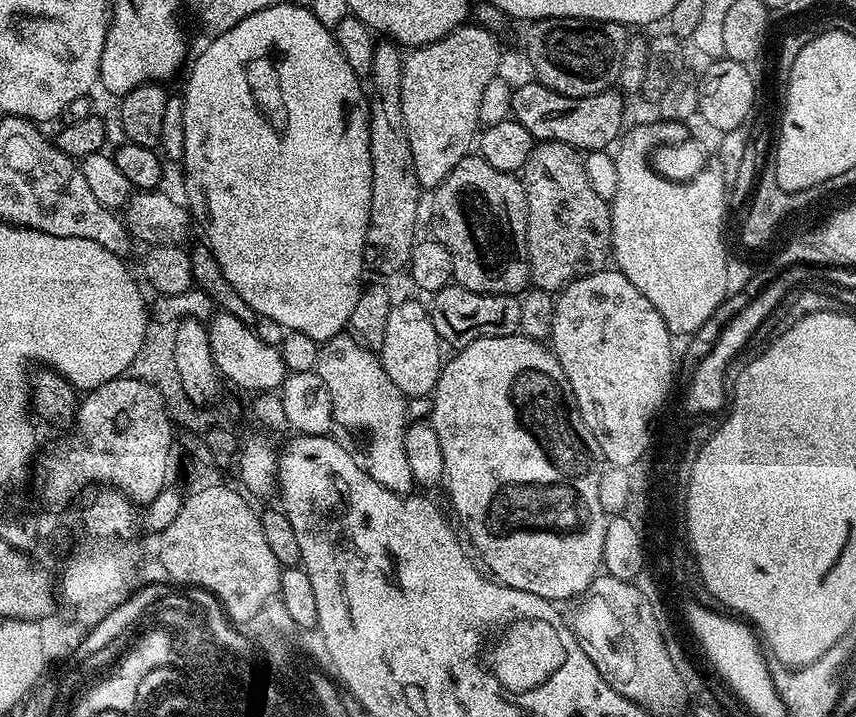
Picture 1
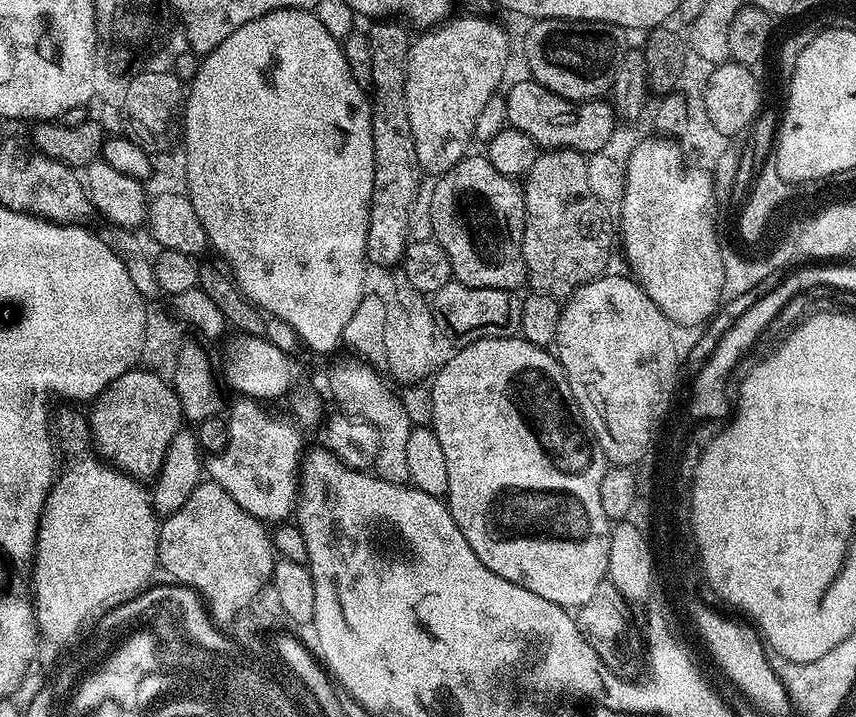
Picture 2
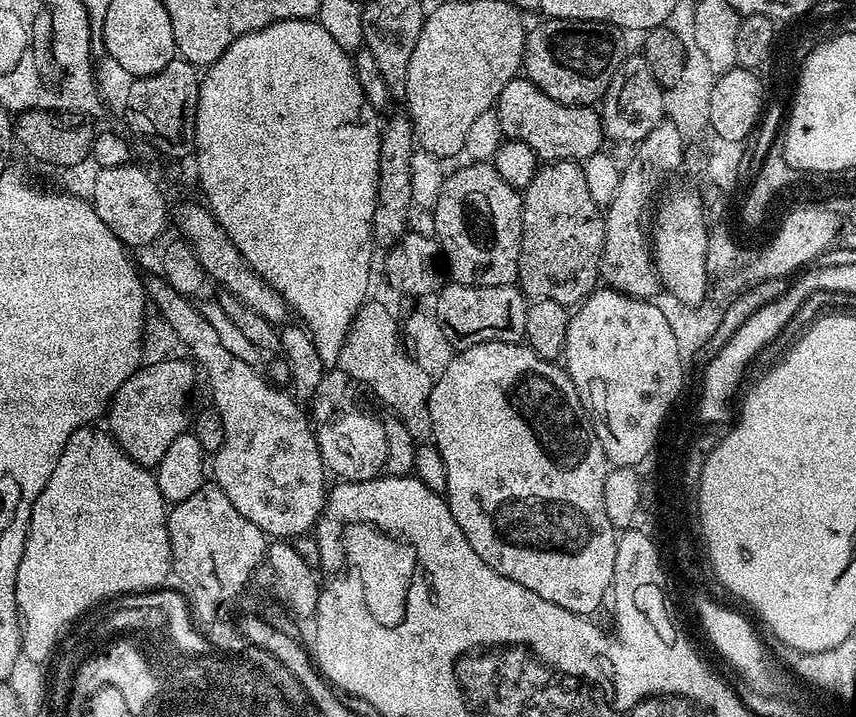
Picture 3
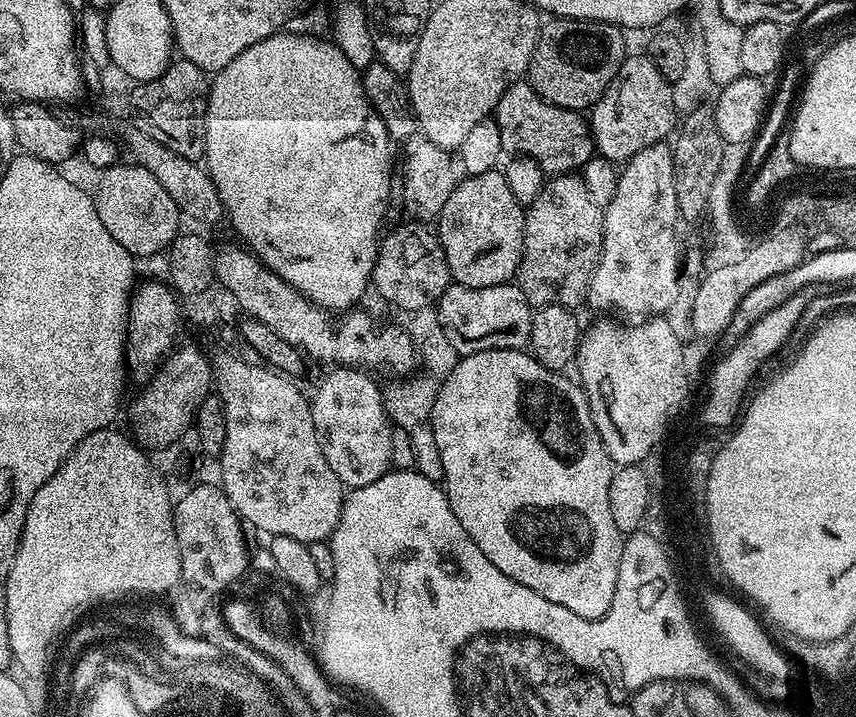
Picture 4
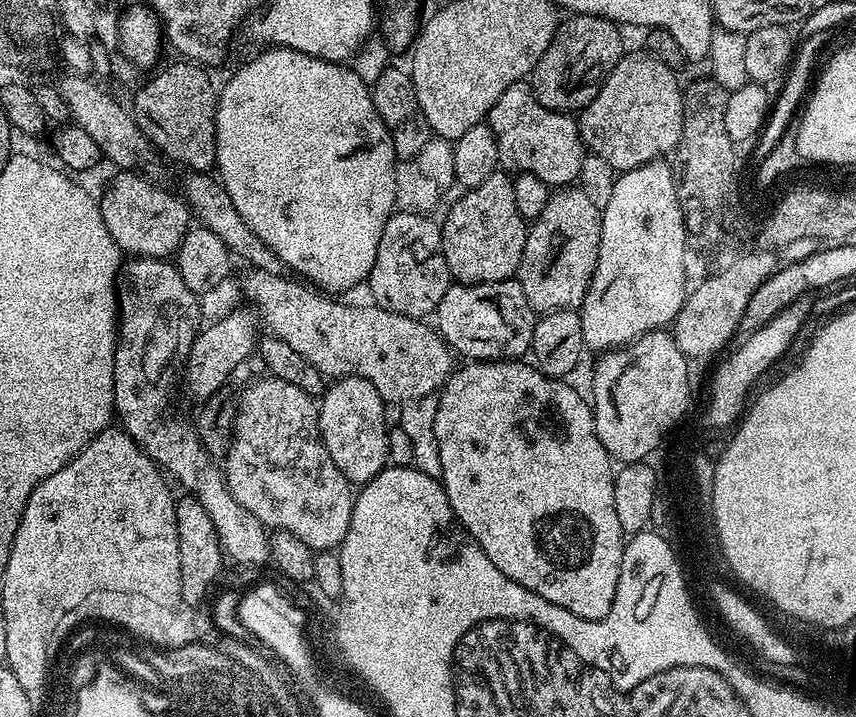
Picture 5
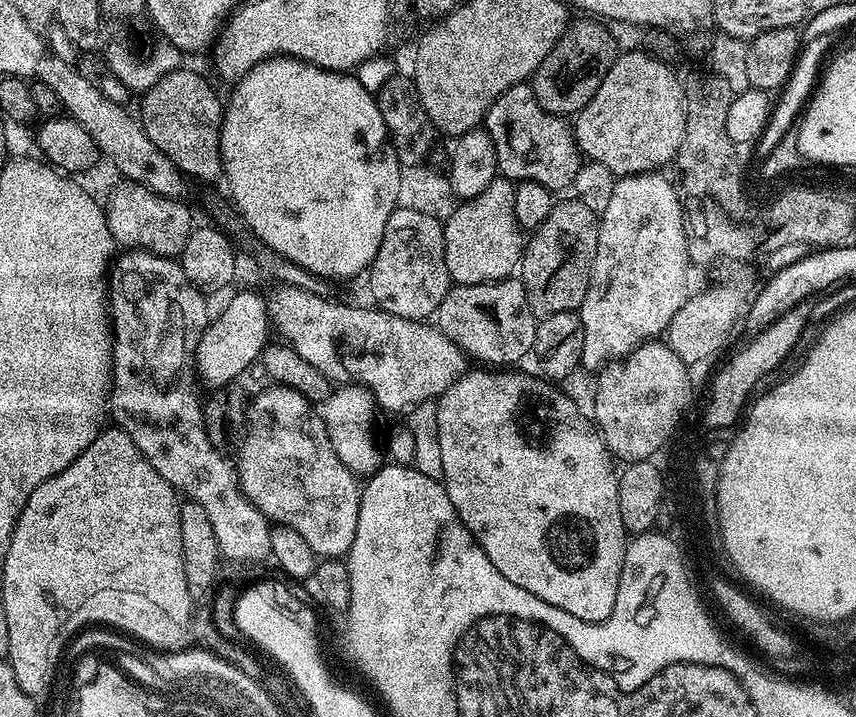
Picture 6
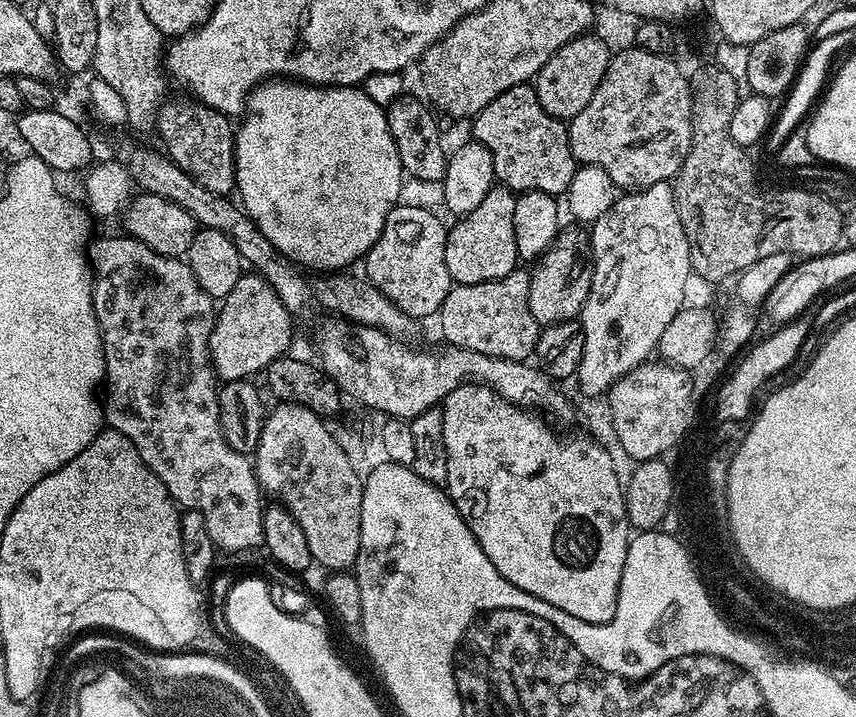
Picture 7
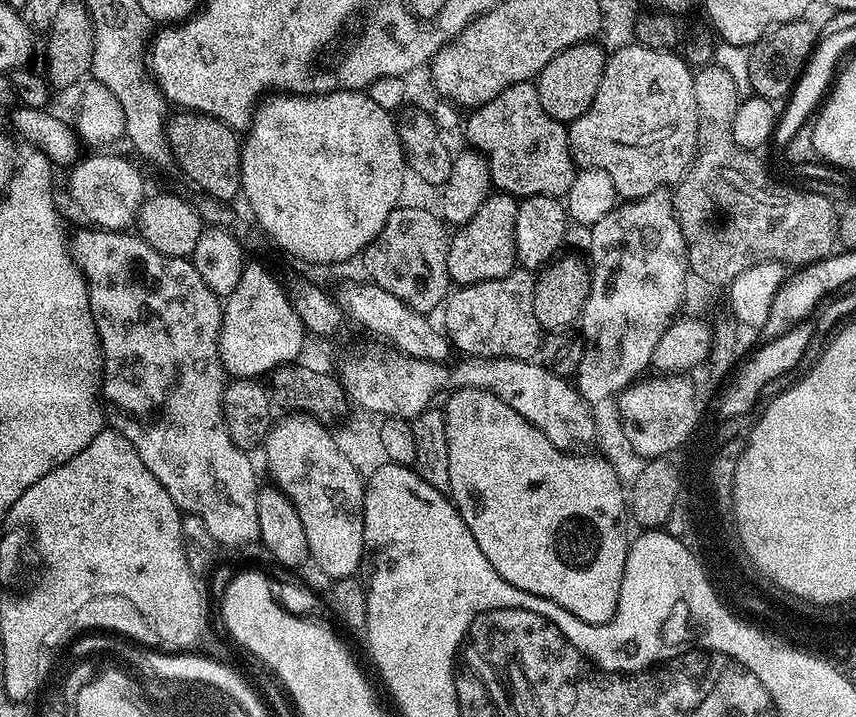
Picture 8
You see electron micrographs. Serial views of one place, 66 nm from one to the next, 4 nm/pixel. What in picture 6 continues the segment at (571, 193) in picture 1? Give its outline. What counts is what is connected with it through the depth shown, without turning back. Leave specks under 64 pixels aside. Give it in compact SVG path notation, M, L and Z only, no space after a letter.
M569 198L565 204L553 203L546 222L527 237L524 255L520 257L518 276L524 281L524 289L528 295L532 313L537 318L559 312L575 312L579 309L580 303L586 298L586 290L592 277L592 259L598 246L599 229L597 213L590 211L586 206L582 206L579 200Z

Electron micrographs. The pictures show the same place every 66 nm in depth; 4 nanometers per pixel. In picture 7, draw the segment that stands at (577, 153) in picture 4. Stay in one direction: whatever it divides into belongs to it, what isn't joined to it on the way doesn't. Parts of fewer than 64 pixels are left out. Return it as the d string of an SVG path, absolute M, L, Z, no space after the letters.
M531 83L519 84L494 98L490 106L486 106L471 121L471 135L490 150L494 158L494 174L503 187L512 189L519 194L522 192L545 192L554 197L567 193L570 178L574 178L578 161L572 157L568 130L563 120L555 120L542 106L536 97L536 89Z

